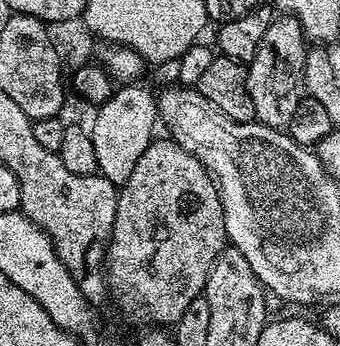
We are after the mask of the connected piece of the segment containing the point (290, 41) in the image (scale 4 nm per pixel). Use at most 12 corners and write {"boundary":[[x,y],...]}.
{"boundary":[[273,16],[246,65],[255,120],[287,130],[308,51],[296,16]]}

